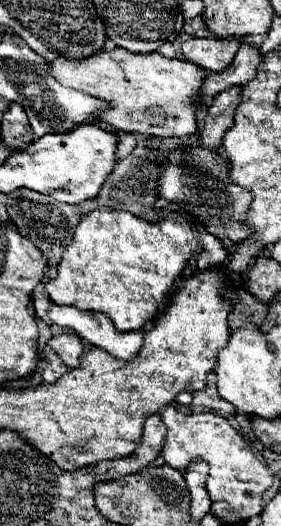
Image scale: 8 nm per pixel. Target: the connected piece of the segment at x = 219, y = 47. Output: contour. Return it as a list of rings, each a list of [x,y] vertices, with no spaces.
[[[207,37],[207,39],[187,39],[181,49],[187,61],[203,67],[205,71],[223,71],[225,67],[231,65],[237,49],[239,49],[237,39],[219,39],[219,37]]]

